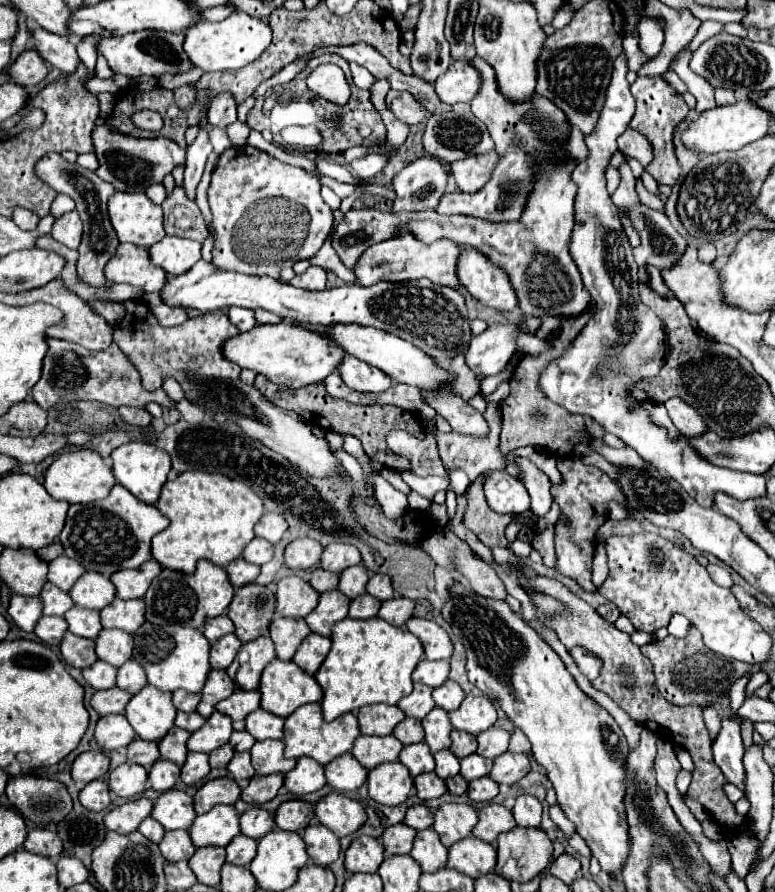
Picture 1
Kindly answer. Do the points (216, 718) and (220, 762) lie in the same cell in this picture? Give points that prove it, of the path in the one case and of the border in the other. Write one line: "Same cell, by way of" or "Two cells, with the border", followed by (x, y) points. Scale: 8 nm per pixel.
Two cells, with the border (209, 755), (210, 752), (213, 752), (214, 750), (220, 748), (220, 746), (226, 745), (228, 743)

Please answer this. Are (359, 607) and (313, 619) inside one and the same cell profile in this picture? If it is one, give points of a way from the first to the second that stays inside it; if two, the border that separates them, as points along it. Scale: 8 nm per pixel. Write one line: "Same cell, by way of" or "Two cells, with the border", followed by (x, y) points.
Two cells, with the border (347, 617), (351, 601)

